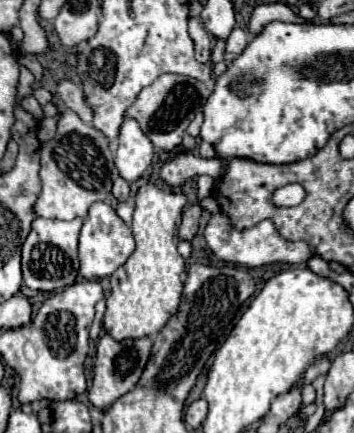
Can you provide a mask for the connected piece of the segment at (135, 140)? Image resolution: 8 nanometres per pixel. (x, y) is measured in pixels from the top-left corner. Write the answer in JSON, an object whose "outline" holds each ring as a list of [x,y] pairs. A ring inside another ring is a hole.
{"outline":[[[125,118],[119,132],[119,148],[115,152],[115,164],[119,174],[127,182],[139,180],[155,160],[155,146],[143,134],[135,118]]]}

